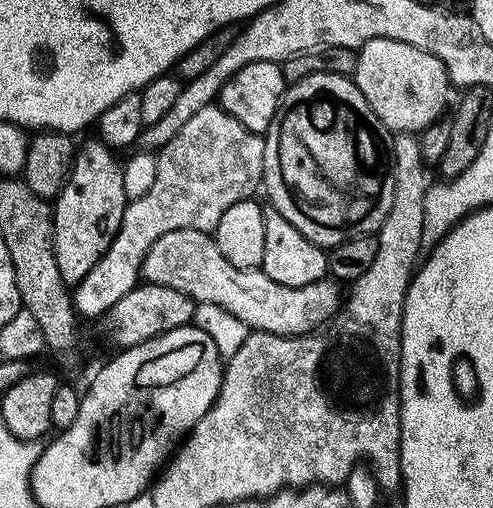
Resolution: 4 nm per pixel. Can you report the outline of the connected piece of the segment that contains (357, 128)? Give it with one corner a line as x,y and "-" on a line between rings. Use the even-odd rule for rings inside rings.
323,72
301,78
282,95
280,121
265,139
262,181
270,197
269,205
280,212
292,228
323,248
336,247
361,234
377,235
390,214
394,199
392,142
386,137
386,126
376,112
372,112
353,77

